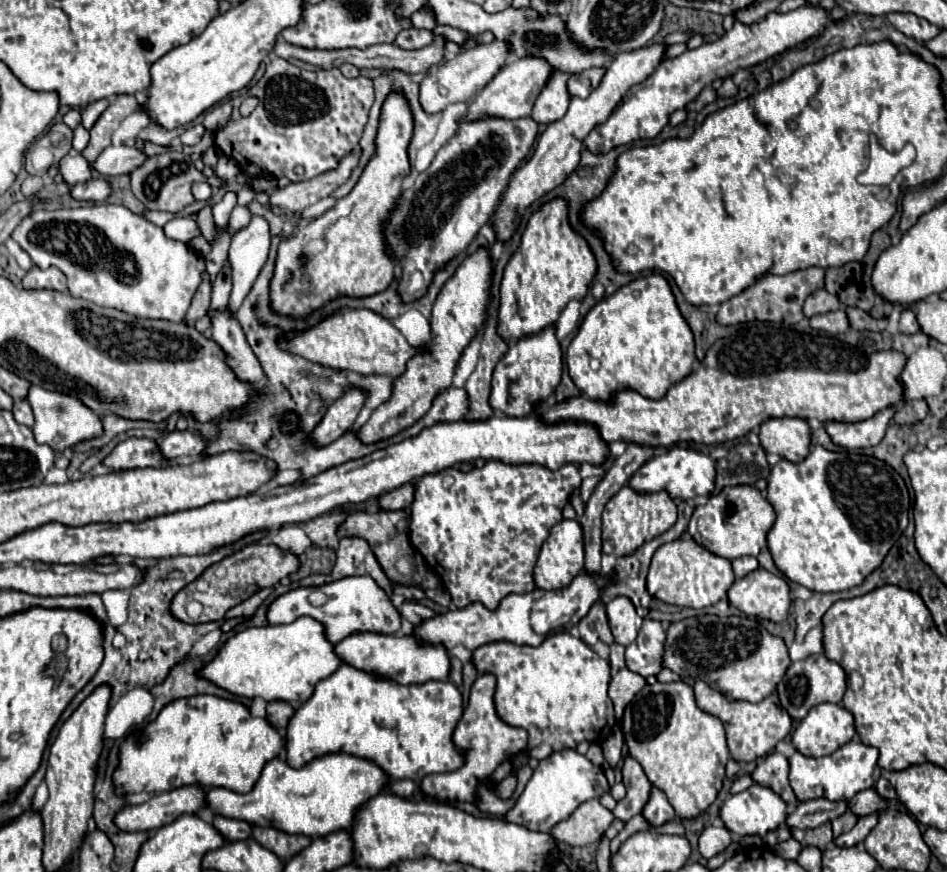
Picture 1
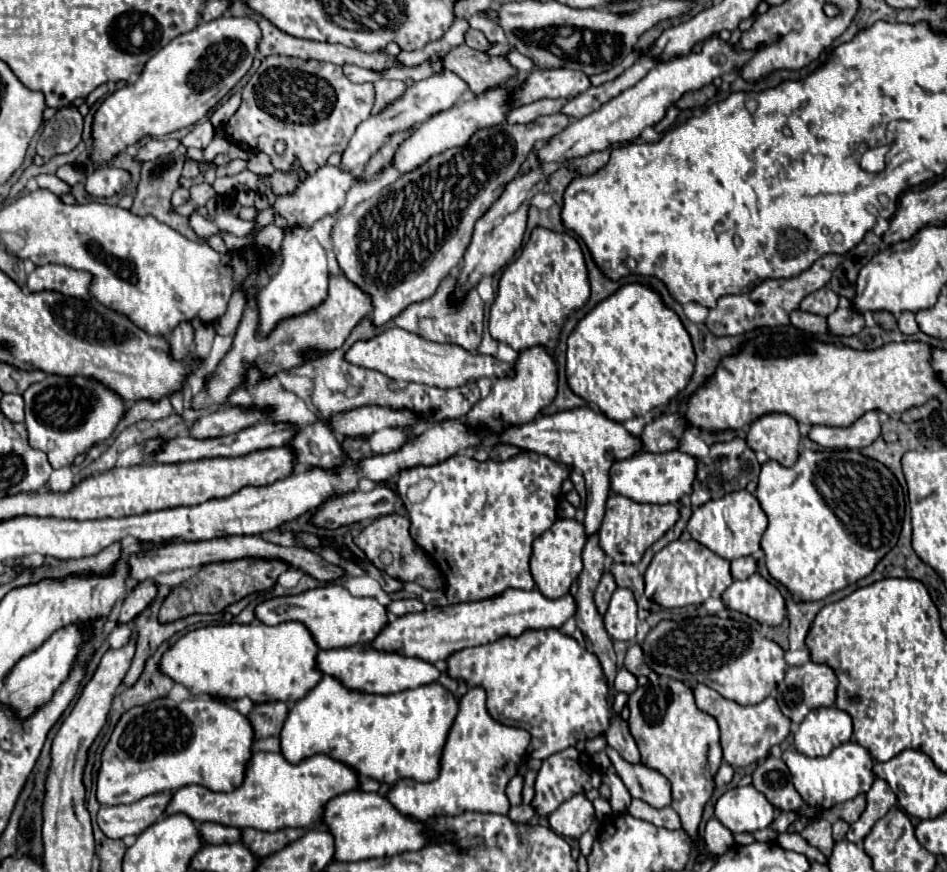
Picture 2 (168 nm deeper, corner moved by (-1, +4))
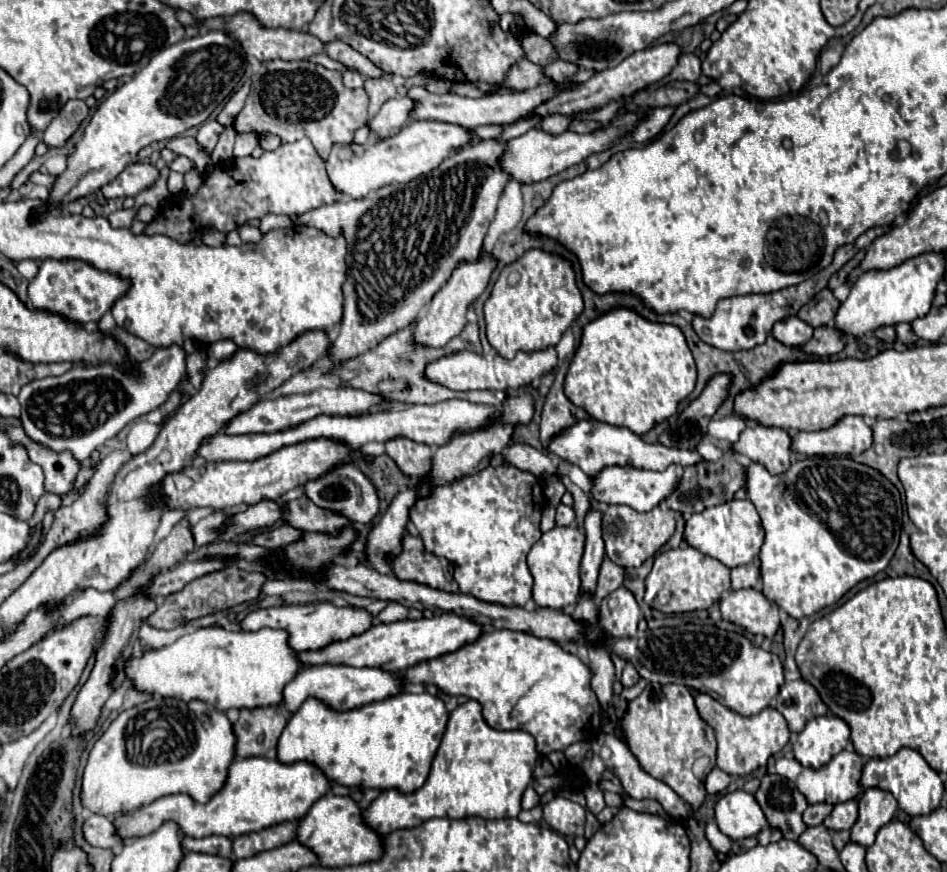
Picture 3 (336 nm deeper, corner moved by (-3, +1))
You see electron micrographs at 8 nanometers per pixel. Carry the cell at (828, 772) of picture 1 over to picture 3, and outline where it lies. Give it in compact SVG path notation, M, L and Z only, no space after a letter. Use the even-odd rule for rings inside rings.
M839 752L837 756L831 758L829 764L811 770L811 768L803 768L795 758L779 758L775 762L773 768L769 768L767 772L779 774L787 780L791 780L797 790L807 798L809 804L817 804L817 802L827 802L827 804L839 804L839 802L847 802L853 800L857 794L861 794L863 790L859 788L859 778L861 778L861 770L863 770L863 760L857 752Z

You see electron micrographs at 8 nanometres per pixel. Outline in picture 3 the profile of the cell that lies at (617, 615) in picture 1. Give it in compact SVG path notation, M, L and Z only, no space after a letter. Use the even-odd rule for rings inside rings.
M617 588L599 602L599 624L615 638L631 638L637 634L641 608L635 596L625 588Z

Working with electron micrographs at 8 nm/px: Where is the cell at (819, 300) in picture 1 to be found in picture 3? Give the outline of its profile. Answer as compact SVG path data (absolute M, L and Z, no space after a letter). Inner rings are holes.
M825 288L817 292L817 296L813 296L813 300L809 300L805 306L801 306L801 310L797 312L797 318L801 318L813 328L819 328L819 326L831 324L837 310L839 310L839 300L833 296L831 290Z

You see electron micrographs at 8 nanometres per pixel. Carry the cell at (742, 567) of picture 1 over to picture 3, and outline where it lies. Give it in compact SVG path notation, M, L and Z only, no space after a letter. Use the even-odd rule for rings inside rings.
M751 562L745 566L737 566L731 570L731 588L741 590L741 588L755 588L759 580L759 568Z

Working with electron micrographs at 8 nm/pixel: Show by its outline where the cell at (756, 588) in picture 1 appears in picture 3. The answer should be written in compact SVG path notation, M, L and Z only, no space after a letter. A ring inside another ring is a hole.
M731 590L727 598L721 600L721 616L723 620L745 628L751 634L761 634L765 638L773 638L779 630L779 606L767 600L759 590Z

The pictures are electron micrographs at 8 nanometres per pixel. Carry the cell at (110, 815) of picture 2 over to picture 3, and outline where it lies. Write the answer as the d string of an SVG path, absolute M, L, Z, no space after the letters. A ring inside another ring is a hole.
M89 814L85 818L83 836L91 846L99 846L99 848L115 848L123 844L123 840L115 834L111 818L99 814Z

